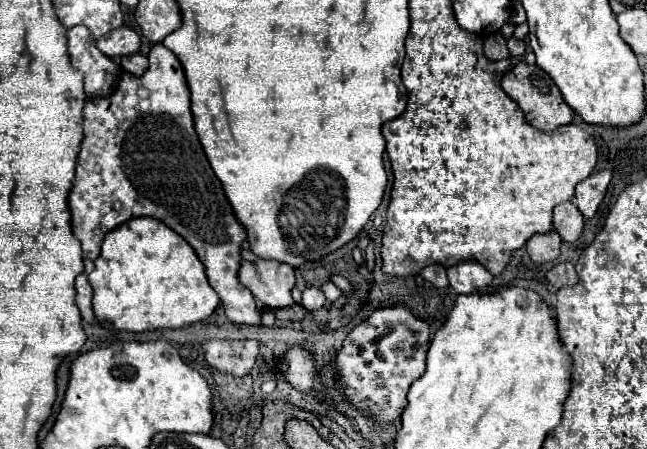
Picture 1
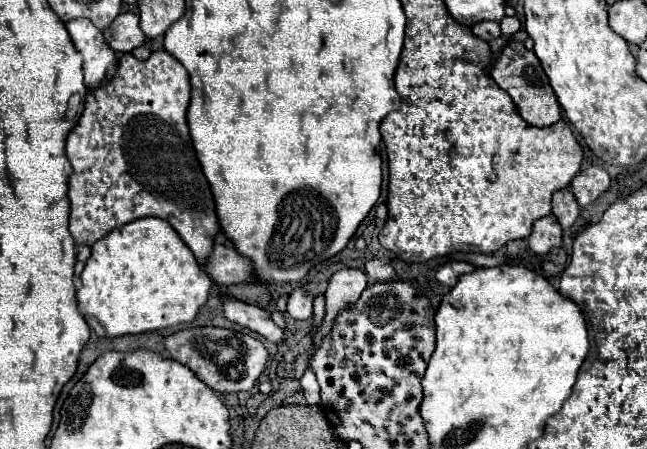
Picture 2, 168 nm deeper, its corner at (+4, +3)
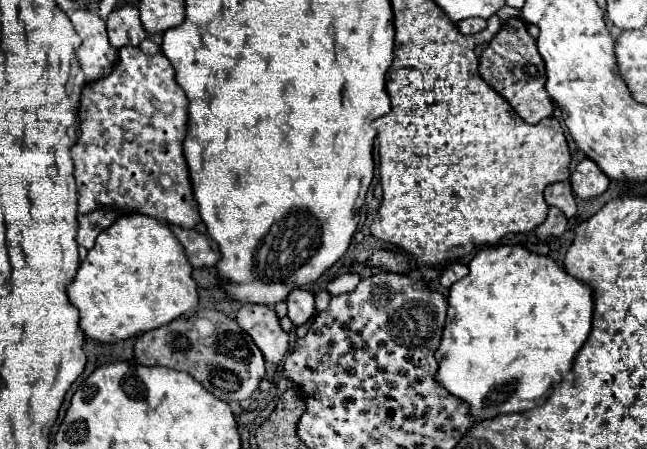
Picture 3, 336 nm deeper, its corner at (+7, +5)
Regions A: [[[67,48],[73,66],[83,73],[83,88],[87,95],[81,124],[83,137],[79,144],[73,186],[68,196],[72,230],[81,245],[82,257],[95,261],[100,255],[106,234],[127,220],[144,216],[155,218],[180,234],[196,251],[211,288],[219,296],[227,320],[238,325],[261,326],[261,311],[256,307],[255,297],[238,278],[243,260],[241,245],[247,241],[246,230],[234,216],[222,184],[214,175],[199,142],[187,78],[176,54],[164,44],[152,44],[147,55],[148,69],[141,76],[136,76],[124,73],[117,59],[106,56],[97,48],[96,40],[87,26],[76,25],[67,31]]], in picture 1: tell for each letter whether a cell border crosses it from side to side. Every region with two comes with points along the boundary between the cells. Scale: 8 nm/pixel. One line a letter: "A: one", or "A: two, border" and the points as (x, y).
A: two, border (123, 72), (110, 93), (105, 96), (89, 97), (87, 99)

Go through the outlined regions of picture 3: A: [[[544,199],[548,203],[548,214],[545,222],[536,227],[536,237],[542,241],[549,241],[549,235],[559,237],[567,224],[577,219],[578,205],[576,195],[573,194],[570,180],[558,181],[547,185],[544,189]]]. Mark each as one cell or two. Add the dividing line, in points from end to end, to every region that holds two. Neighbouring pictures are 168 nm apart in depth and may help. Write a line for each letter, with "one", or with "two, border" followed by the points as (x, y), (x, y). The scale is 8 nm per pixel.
A: two, border (548, 206), (556, 206), (570, 221)

